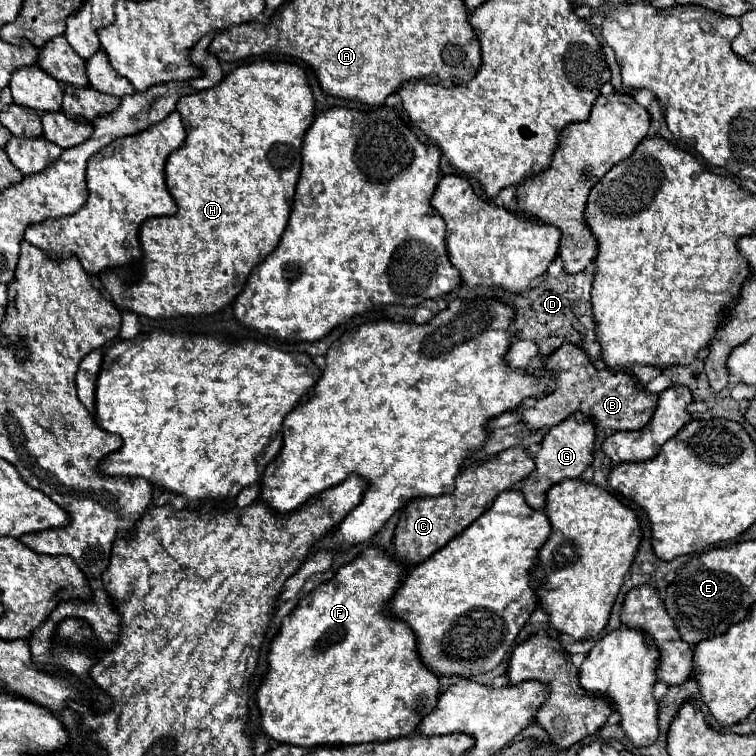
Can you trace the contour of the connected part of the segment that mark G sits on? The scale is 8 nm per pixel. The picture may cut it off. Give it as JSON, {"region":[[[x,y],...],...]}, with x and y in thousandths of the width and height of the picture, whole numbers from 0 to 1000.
{"region":[[[771,545],[755,548],[750,556],[731,563],[721,574],[716,585],[716,595],[708,603],[710,622],[702,624],[687,643],[697,667],[708,675],[718,675],[726,646],[747,632],[766,632],[771,622],[784,611],[784,598],[787,598],[787,561]]]}

